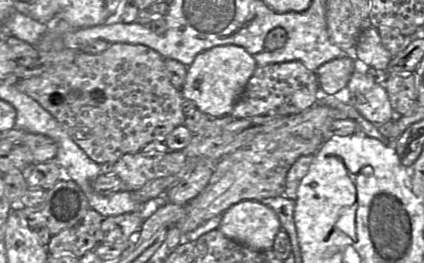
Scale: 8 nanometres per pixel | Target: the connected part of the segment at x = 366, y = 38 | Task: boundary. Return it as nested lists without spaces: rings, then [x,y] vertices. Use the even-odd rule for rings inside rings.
[[[366,26],[355,45],[355,59],[359,59],[378,71],[385,72],[392,55],[383,47],[378,29]]]

